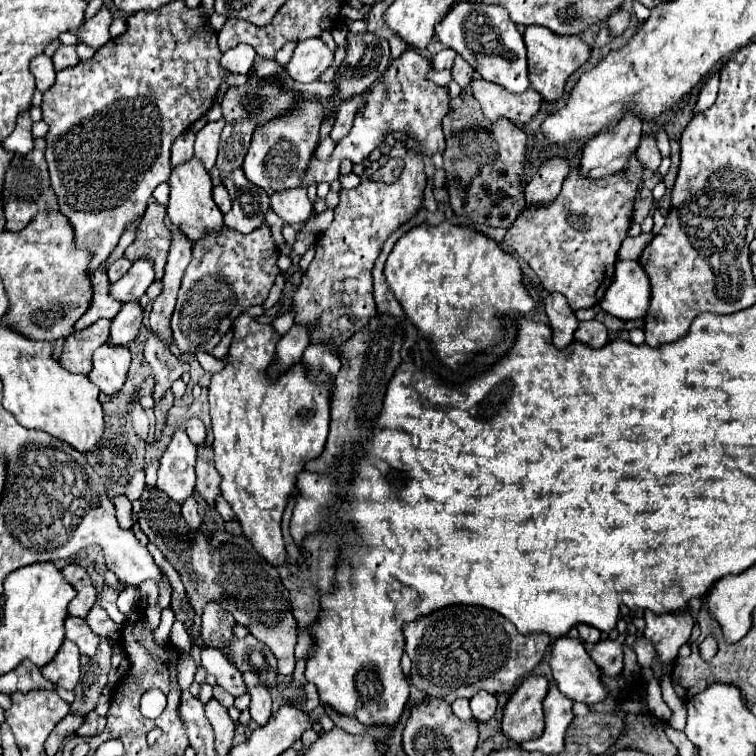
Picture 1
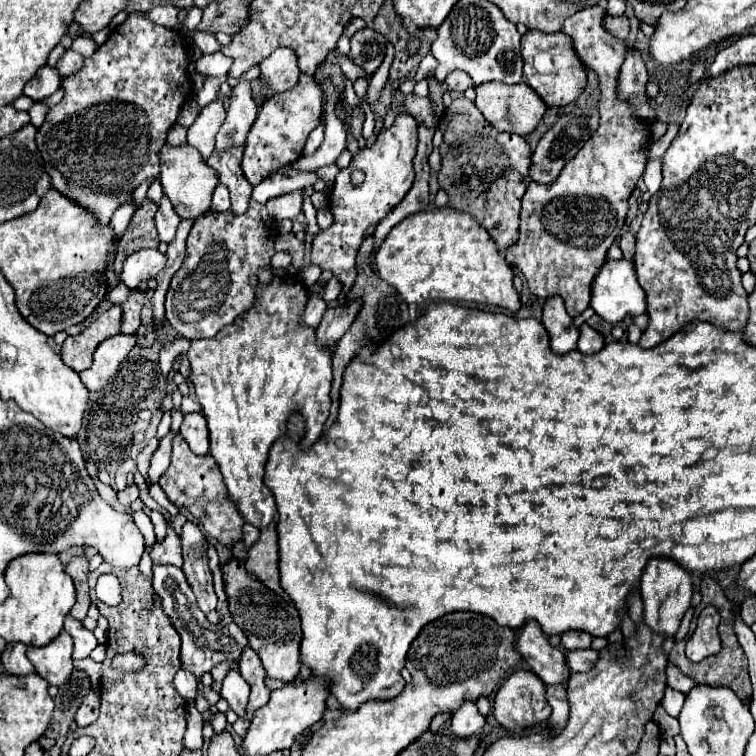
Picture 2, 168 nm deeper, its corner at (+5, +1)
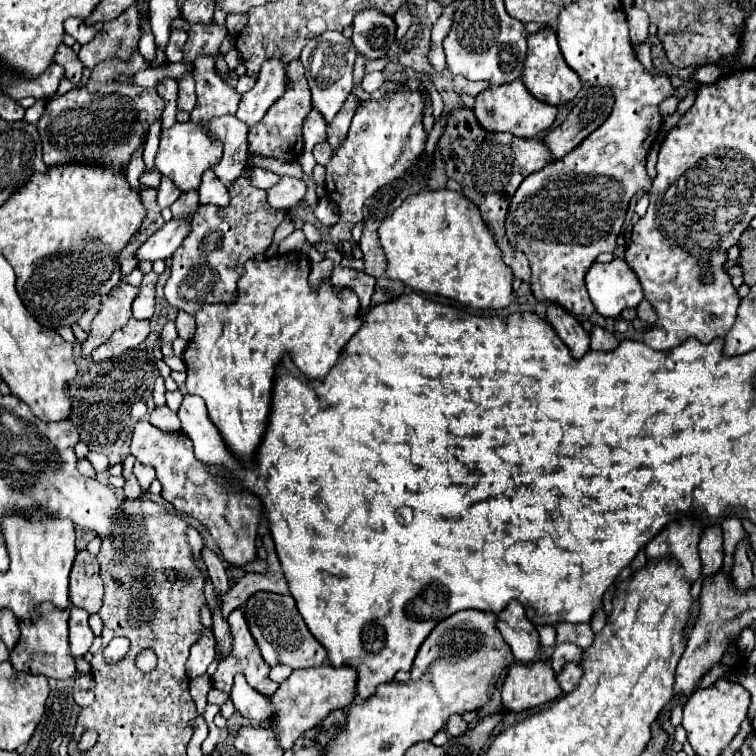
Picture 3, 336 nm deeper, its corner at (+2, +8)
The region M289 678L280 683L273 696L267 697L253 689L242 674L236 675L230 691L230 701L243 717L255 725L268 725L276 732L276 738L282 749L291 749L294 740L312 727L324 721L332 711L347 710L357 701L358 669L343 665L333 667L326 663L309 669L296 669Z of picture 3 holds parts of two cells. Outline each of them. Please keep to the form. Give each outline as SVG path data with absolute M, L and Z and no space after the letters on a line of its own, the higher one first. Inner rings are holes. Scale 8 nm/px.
M326 663L319 667L296 669L292 672L289 678L280 683L275 694L270 696L271 704L278 710L278 715L268 723L268 727L276 732L276 738L283 750L291 749L294 740L297 740L302 732L316 727L332 711L347 710L357 701L357 685L360 683L358 669L347 665L333 667Z
M242 674L236 675L230 691L230 701L243 717L255 725L268 725L278 715L278 710L271 704L270 697L253 689Z

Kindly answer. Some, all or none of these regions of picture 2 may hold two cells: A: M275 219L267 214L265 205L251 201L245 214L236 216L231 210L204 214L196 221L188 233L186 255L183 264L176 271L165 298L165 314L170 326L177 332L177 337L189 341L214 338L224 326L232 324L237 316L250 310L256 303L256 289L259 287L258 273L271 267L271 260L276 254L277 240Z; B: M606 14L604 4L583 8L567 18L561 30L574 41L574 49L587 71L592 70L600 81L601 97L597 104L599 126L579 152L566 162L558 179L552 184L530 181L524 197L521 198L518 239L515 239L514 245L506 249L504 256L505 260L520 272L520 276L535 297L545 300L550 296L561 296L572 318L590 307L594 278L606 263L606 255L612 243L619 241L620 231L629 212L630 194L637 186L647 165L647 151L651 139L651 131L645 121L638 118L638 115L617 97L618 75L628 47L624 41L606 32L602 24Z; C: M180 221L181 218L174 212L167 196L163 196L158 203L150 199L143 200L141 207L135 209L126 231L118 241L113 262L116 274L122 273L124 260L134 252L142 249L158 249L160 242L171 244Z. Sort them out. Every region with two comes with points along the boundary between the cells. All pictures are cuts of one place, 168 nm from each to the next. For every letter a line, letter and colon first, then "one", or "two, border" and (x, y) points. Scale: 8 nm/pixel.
A: one
B: one
C: two, border (157, 203), (154, 224), (160, 241)

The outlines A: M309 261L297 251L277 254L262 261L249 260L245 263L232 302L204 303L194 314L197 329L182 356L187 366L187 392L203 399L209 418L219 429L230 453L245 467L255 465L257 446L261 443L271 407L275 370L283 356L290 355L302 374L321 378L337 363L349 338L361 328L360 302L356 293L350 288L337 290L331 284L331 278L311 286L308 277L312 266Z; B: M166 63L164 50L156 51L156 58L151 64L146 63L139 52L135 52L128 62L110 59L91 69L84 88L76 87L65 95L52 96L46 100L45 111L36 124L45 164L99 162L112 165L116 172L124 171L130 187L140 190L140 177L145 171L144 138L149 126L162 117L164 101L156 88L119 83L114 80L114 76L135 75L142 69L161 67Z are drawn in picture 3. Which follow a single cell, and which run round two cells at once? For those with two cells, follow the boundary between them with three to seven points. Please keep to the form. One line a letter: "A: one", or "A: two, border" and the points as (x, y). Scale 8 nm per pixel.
A: one
B: two, border (142, 145), (139, 145), (131, 153), (123, 170)

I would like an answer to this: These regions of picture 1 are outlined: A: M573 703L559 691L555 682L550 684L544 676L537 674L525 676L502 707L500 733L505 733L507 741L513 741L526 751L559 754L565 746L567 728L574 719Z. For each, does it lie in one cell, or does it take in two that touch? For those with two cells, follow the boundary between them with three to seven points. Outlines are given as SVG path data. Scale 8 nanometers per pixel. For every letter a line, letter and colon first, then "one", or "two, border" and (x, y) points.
A: two, border (550, 684), (542, 700), (544, 715), (544, 728), (542, 732), (538, 736), (518, 744)

